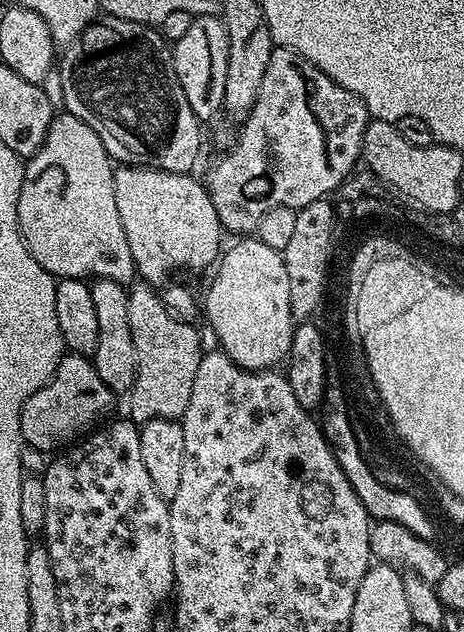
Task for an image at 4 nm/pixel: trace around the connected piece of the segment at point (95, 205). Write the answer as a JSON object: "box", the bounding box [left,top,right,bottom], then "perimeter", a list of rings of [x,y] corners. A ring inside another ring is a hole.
{"box":[18,113,136,285],"perimeter":[[[69,113],[55,114],[50,122],[42,148],[25,160],[18,202],[18,228],[28,253],[49,275],[58,279],[111,279],[123,285],[135,282],[136,272],[124,225],[120,225],[120,212],[116,209],[114,173],[110,154],[104,149],[100,137],[92,133],[84,121]]]}

